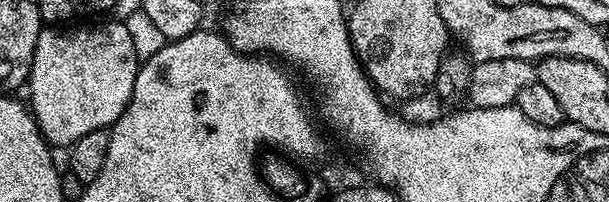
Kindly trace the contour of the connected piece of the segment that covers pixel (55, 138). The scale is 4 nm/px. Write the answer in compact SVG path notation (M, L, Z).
M124 21L104 23L101 27L80 27L77 31L64 29L44 29L34 45L32 71L26 80L26 91L32 94L30 110L44 134L44 142L53 148L67 149L78 137L94 133L94 129L108 129L122 117L130 97L134 93L134 81L138 70L138 60L134 44L127 32Z

